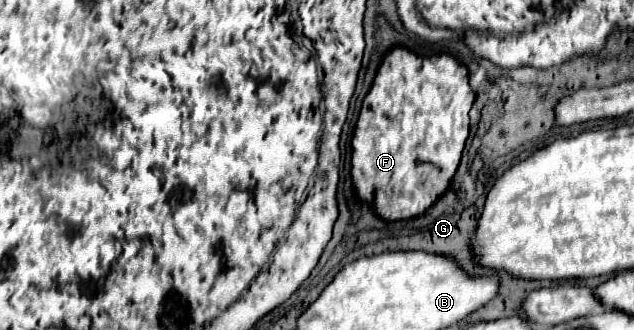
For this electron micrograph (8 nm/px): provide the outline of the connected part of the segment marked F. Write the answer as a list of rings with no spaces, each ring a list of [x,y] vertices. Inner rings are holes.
[[[391,47],[377,69],[371,91],[363,99],[363,107],[353,131],[353,185],[361,201],[373,205],[375,213],[385,221],[409,219],[427,211],[451,185],[459,167],[459,159],[469,135],[469,109],[475,91],[469,85],[469,71],[451,55],[419,57],[405,47]]]

